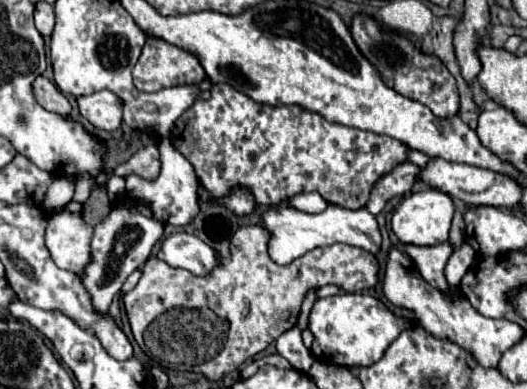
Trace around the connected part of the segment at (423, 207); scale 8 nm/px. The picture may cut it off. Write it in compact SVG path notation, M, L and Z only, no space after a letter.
M422 190L406 196L392 216L392 230L400 238L402 244L416 246L434 246L448 240L450 224L454 216L454 202L448 194L440 190Z

